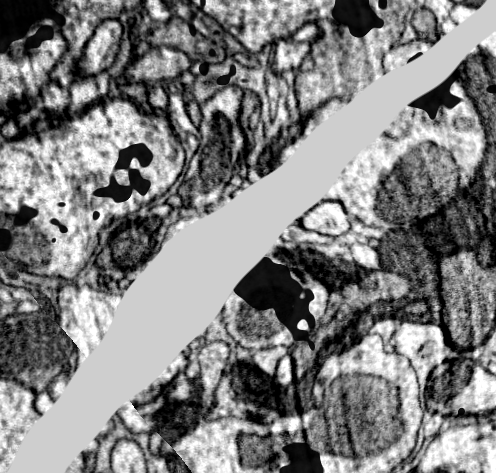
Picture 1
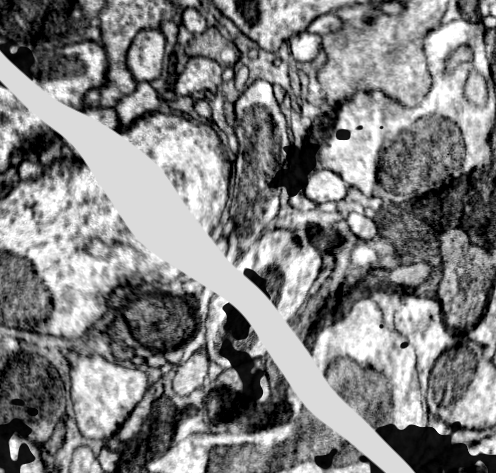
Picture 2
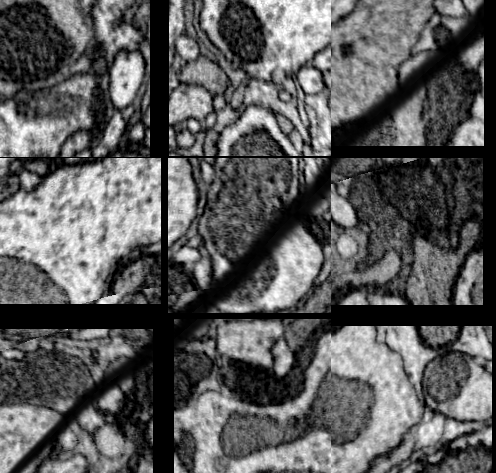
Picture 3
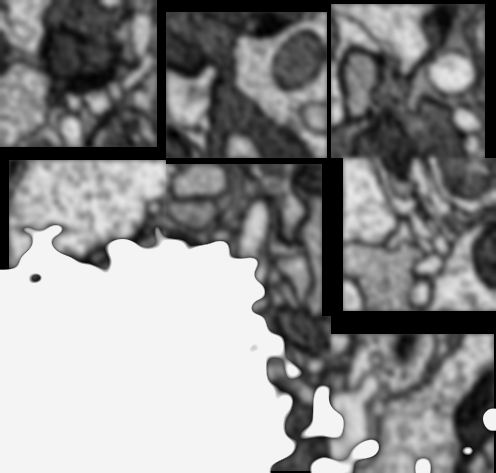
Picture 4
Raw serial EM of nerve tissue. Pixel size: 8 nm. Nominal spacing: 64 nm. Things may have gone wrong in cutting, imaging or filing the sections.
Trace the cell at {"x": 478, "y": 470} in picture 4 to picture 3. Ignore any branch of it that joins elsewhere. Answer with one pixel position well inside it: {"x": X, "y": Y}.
{"x": 284, "y": 359}

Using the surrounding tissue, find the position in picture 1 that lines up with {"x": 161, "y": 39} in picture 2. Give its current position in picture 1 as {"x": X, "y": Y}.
{"x": 123, "y": 24}

